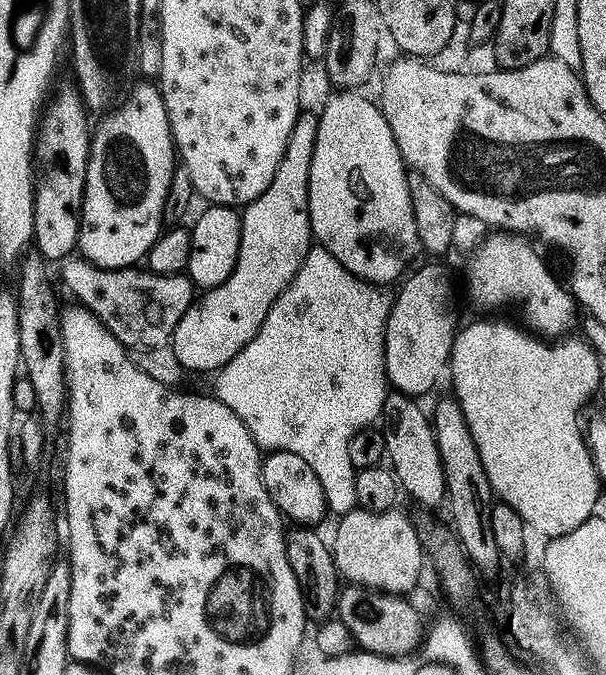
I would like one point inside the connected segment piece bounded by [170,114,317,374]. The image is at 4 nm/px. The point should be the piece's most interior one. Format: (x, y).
(276, 230)

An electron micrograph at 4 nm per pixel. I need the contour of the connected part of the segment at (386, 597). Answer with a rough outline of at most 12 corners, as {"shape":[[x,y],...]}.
{"shape":[[349,583],[335,611],[361,651],[404,656],[424,618],[401,595]]}

